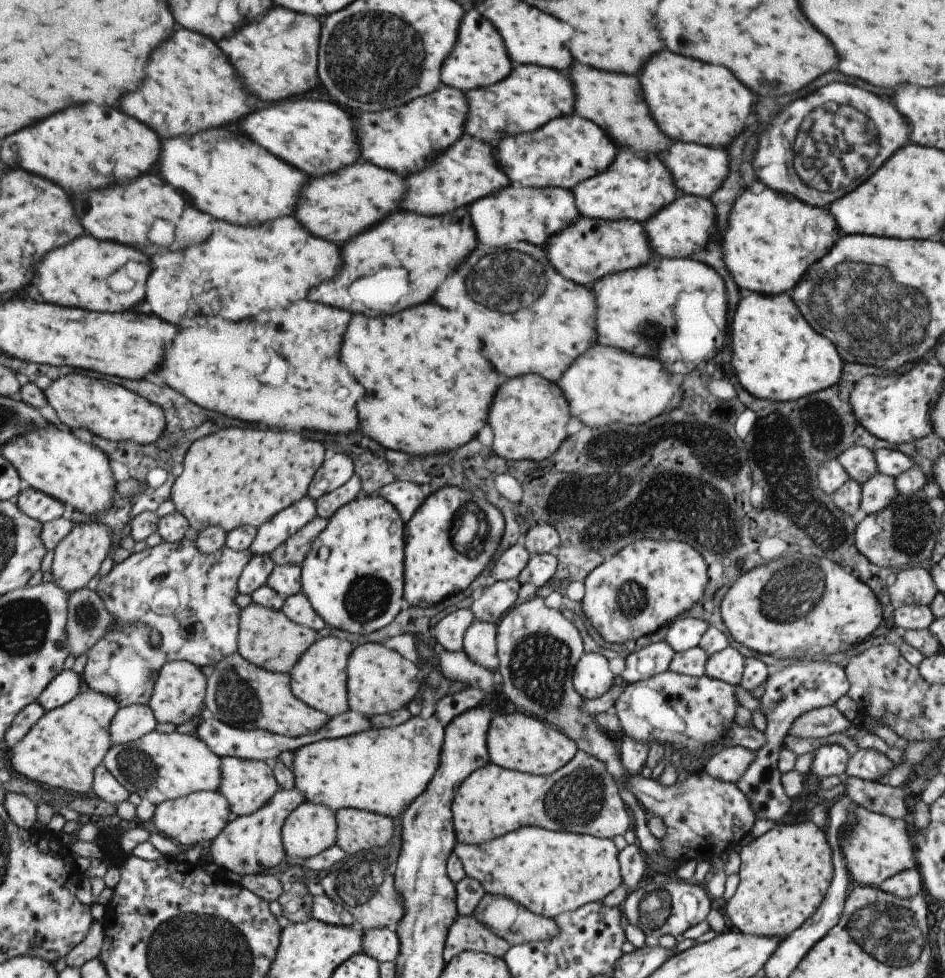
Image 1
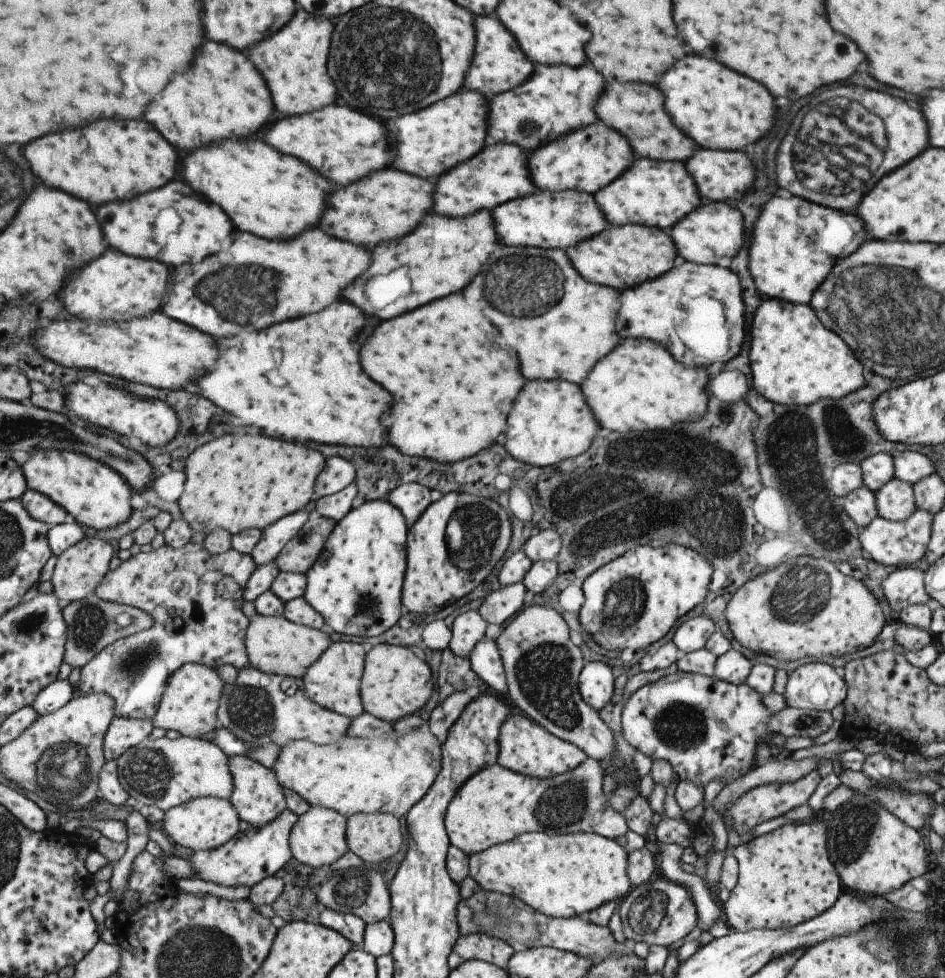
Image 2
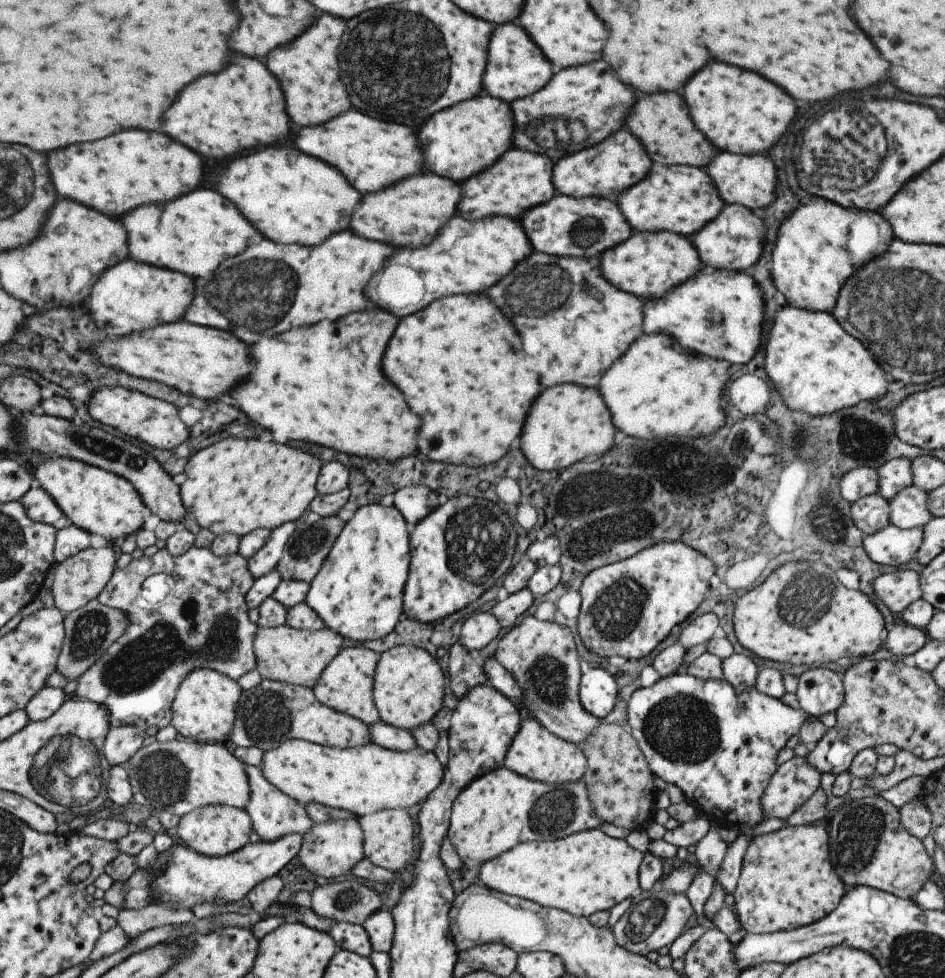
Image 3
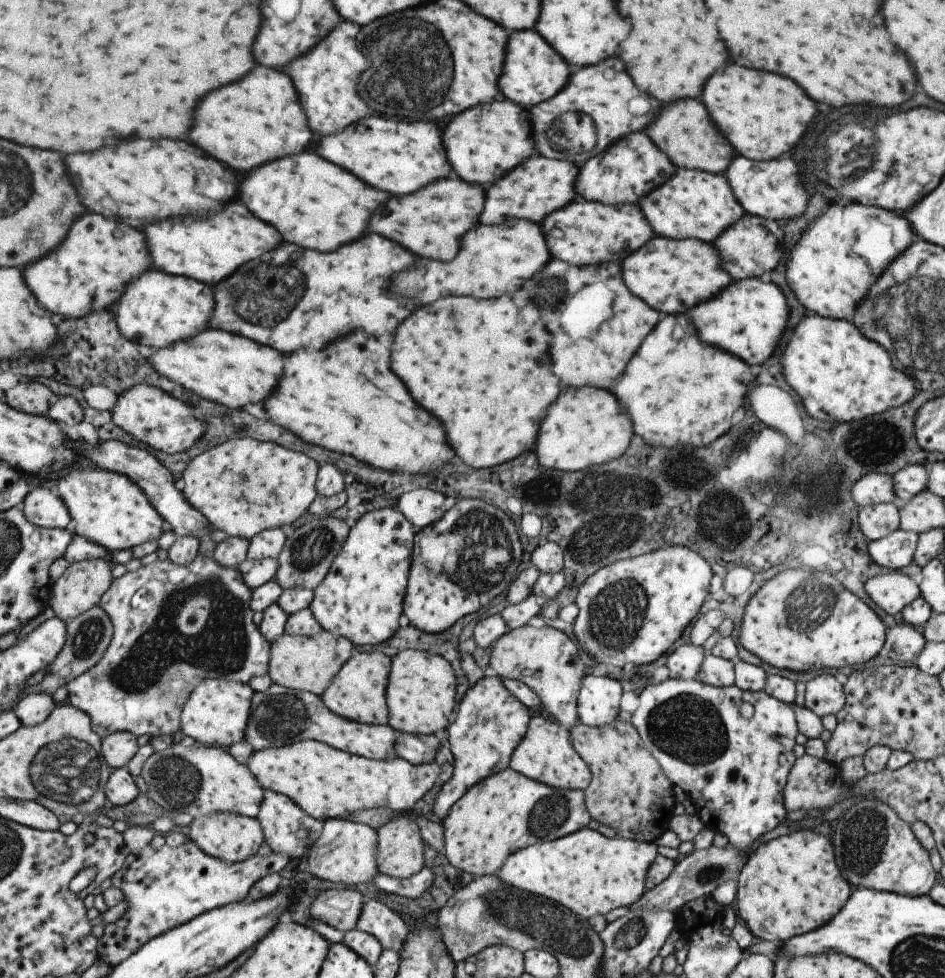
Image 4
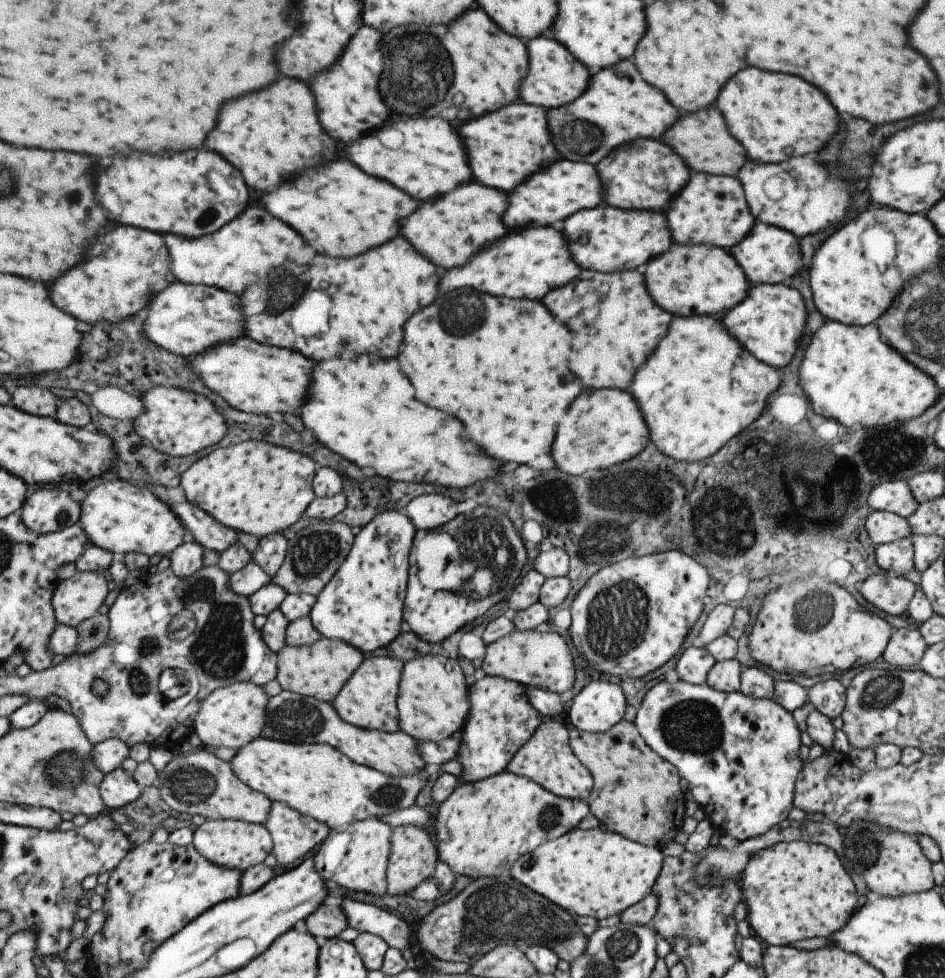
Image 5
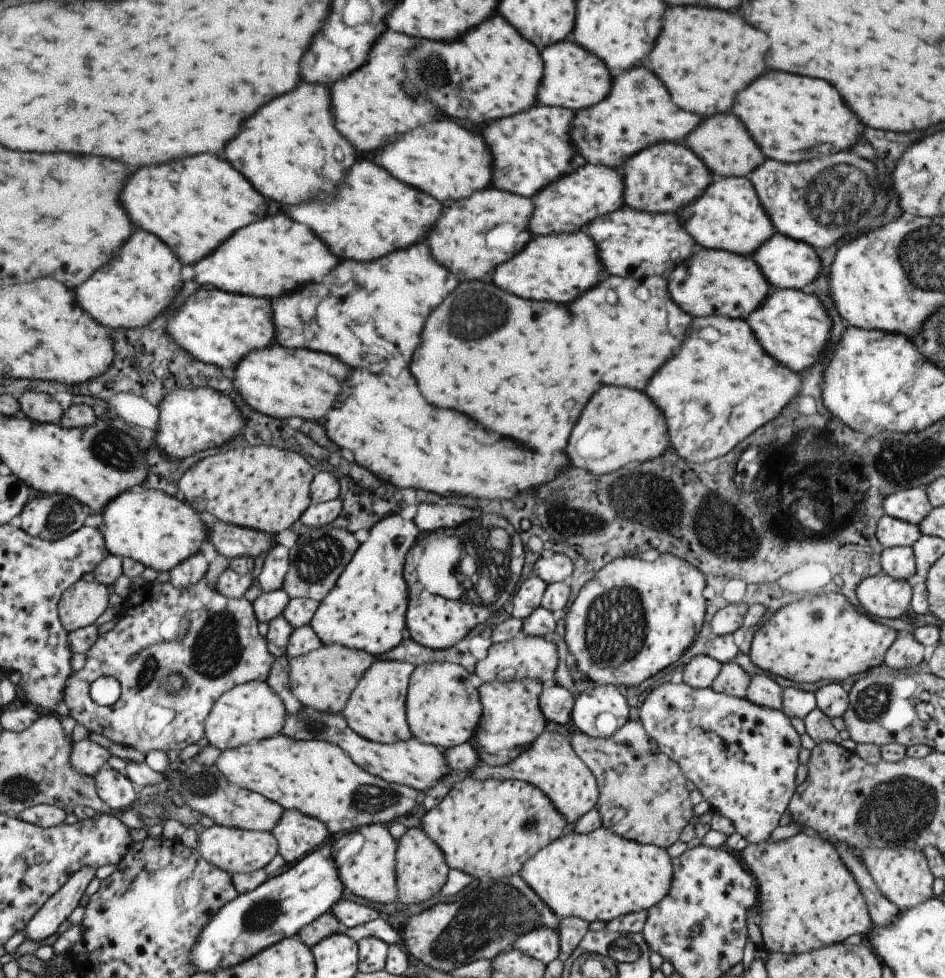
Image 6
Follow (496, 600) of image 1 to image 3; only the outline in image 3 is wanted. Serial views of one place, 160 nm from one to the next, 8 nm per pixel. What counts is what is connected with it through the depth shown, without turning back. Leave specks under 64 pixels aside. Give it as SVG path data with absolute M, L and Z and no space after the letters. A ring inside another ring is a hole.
M525 587L519 592L508 595L503 601L497 601L490 606L486 606L489 612L497 619L499 626L505 630L515 626L519 616L525 614L525 610L533 604L534 595Z

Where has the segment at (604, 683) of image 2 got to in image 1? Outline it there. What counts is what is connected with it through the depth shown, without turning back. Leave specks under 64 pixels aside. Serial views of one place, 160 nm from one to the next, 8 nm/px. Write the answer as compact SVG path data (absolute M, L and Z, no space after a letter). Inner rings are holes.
M583 654L573 668L572 686L582 699L599 698L612 686L608 660L601 654Z

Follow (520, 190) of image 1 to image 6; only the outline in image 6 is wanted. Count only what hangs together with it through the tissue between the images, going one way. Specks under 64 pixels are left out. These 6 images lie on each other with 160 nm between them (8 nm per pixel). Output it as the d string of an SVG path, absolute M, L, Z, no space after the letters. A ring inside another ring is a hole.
M625 204L619 210L595 217L581 230L595 241L598 259L606 274L618 277L644 279L666 276L679 263L685 262L697 246L674 213L638 211Z

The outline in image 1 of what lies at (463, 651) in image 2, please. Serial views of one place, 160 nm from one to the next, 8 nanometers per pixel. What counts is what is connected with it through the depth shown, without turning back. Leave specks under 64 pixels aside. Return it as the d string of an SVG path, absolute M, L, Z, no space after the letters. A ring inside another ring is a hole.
M469 609L450 612L430 627L430 630L433 630L432 639L448 652L462 651L461 638L465 630L471 626L473 618Z

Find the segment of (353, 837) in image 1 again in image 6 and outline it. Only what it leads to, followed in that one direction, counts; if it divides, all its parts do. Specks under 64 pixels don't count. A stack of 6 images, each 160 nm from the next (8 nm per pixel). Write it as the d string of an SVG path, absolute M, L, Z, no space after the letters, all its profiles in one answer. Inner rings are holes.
M407 828L406 832L396 841L395 872L397 898L403 904L419 904L433 894L437 894L446 883L450 868L444 861L443 853L434 842L419 828Z

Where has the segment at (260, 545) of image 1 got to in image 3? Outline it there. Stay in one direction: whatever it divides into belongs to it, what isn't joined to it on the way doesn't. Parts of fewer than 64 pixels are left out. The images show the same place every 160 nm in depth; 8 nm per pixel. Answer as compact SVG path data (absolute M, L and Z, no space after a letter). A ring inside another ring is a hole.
M291 522L271 529L267 542L246 560L249 574L254 580L276 567L281 558L283 546L288 541L289 535L293 534L295 527Z

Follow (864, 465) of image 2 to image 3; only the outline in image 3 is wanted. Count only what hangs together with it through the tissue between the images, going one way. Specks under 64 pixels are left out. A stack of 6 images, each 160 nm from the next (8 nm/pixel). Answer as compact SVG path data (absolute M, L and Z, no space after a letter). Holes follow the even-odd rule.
M907 459L888 460L876 468L878 492L887 500L891 500L900 490L912 484L910 462Z

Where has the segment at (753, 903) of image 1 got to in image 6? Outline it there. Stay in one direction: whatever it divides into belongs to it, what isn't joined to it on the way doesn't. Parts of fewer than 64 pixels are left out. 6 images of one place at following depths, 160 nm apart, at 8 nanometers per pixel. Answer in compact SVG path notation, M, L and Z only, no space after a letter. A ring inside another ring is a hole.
M801 830L795 835L775 843L768 844L765 841L761 843L749 843L748 846L740 853L741 860L743 860L745 866L747 866L747 871L749 871L753 875L757 887L758 895L756 896L756 899L758 900L757 908L759 910L759 914L757 915L756 921L758 923L758 926L760 927L760 933L762 936L762 948L764 952L796 955L799 953L804 953L805 951L820 949L835 943L841 943L842 940L845 940L845 938L847 938L847 936L851 936L851 934L860 934L863 937L867 936L867 934L874 927L866 907L863 893L860 891L860 888L858 887L854 876L844 865L844 862L838 855L836 848L833 846L833 844L831 844L831 840L825 840L825 837L813 834L809 831L805 832L805 830Z

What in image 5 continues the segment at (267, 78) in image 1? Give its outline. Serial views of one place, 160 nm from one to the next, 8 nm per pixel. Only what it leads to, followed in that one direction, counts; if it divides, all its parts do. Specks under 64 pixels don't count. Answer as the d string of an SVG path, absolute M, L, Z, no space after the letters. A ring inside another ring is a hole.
M361 24L331 68L319 72L309 82L309 88L315 96L315 110L321 128L331 138L343 140L343 144L357 140L363 132L379 128L389 120L389 108L381 102L377 92L377 78L383 68L379 52L379 40L383 33Z

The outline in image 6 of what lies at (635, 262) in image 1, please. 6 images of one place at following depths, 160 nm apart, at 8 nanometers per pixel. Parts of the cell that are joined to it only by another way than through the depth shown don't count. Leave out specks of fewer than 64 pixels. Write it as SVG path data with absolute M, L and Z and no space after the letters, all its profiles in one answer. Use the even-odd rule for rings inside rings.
M695 246L694 253L666 274L671 300L692 317L719 315L745 320L768 297L770 284L756 262L747 255Z

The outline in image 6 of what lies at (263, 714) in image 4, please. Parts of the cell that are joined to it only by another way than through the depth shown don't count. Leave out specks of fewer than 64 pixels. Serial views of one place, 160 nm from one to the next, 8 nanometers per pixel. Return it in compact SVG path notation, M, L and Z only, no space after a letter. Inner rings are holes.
M302 706L301 710L292 716L286 713L280 733L295 741L319 739L332 745L335 744L360 769L383 779L385 782L411 787L420 795L437 781L443 780L443 777L451 771L448 768L443 751L436 746L419 742L414 737L391 744L374 743L355 734L340 714L320 713L309 707Z

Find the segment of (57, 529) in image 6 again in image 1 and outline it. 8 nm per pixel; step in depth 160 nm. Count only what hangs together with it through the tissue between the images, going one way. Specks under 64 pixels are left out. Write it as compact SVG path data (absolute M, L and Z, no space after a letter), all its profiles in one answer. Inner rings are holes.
M24 487L15 502L22 512L41 523L62 518L65 514L65 504L61 500L30 487Z

